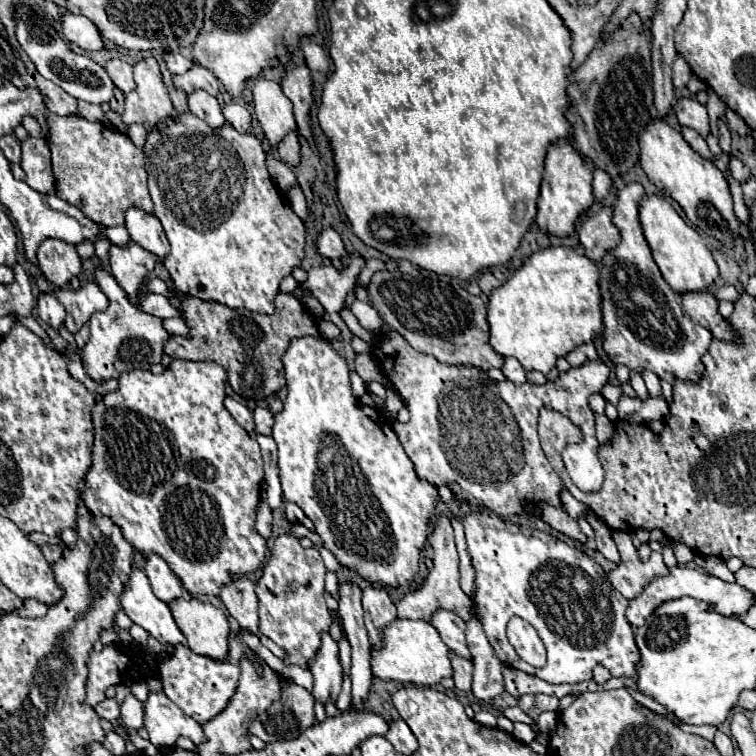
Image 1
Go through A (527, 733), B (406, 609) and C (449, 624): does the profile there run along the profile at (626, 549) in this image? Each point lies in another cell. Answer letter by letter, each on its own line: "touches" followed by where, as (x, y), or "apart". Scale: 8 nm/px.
A: apart
B: apart
C: apart

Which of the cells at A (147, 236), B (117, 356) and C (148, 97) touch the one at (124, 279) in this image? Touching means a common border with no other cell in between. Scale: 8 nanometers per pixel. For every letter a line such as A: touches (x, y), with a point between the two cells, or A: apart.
A: touches (144, 248)
B: touches (119, 286)
C: apart

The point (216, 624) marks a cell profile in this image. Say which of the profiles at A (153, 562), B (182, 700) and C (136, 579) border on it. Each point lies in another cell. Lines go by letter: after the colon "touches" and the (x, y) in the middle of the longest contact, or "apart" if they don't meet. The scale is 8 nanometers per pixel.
A: touches (176, 598)
B: touches (205, 656)
C: touches (176, 624)

